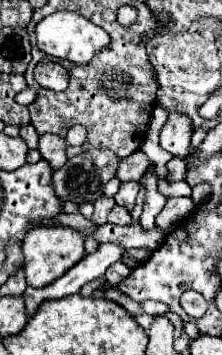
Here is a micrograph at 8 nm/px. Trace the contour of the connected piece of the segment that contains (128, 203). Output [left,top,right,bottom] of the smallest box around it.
[114,182,138,210]

